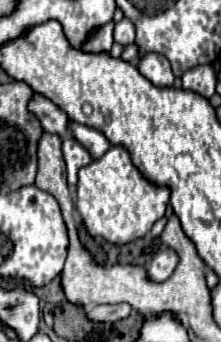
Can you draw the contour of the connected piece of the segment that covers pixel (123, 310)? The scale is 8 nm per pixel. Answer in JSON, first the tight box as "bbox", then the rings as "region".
{"bbox":[87,302,131,322],"region":[[[125,302],[119,304],[99,304],[91,312],[87,312],[87,318],[93,322],[117,322],[127,318],[131,312],[131,306]]]}

